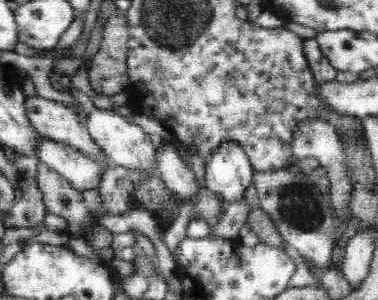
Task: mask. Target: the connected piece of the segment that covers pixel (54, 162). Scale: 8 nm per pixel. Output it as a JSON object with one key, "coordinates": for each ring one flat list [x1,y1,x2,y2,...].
{"coordinates":[[41,137,36,145,36,158,57,171,80,192,99,189,102,181,102,166,71,145,61,144]]}

